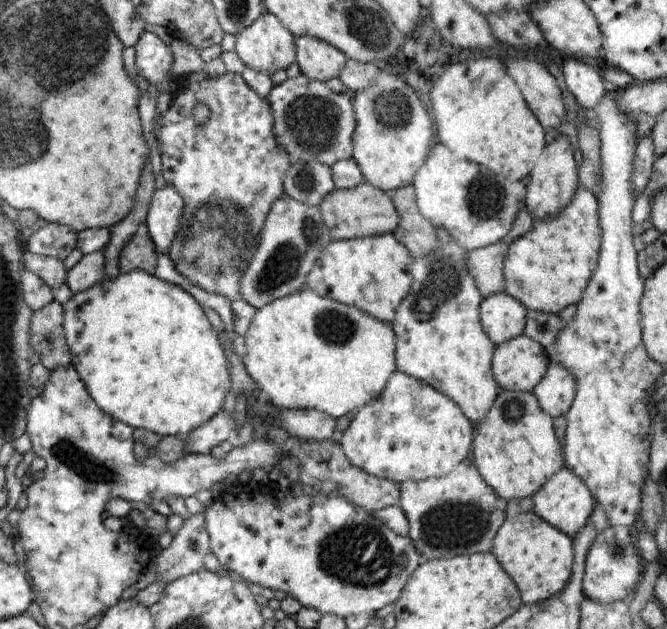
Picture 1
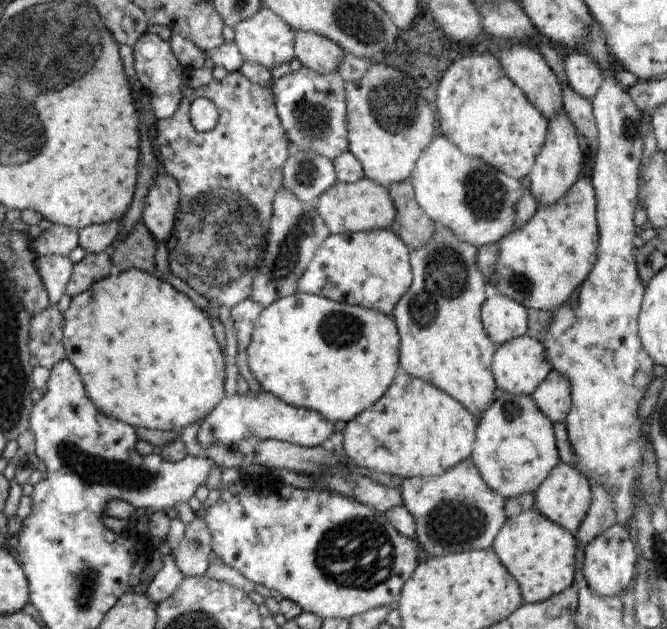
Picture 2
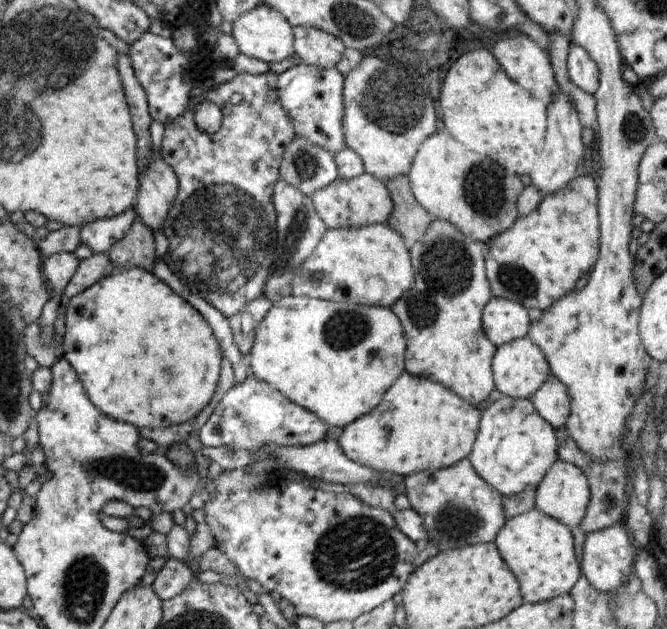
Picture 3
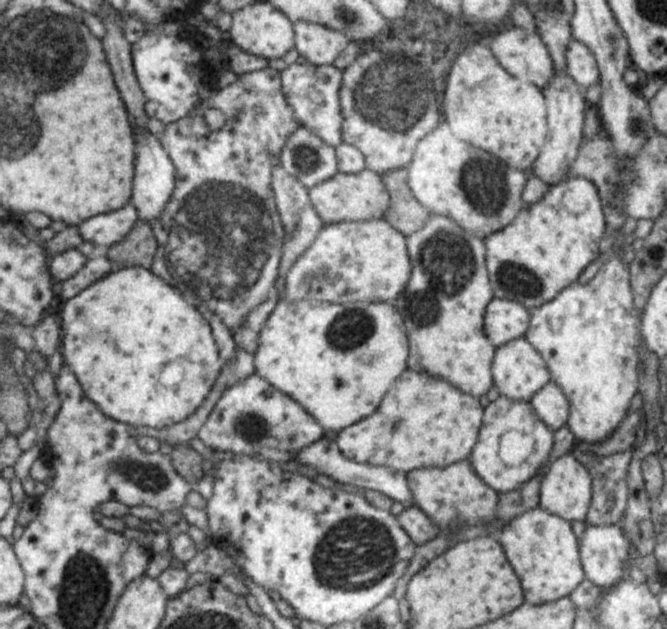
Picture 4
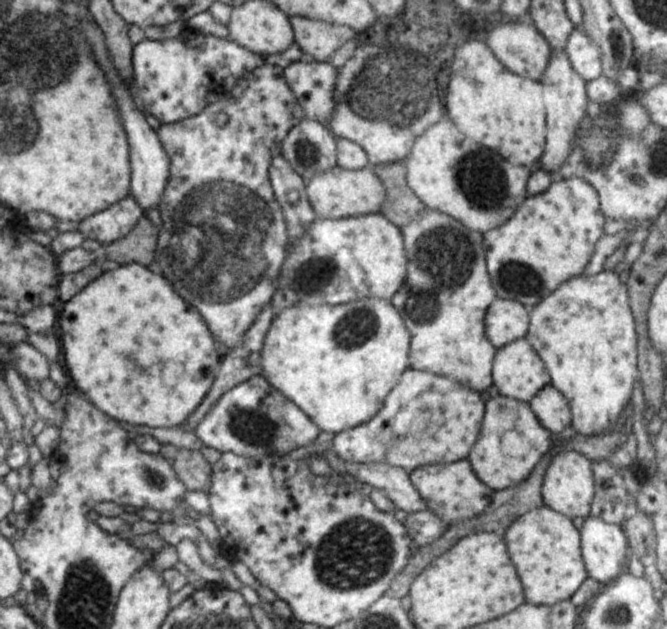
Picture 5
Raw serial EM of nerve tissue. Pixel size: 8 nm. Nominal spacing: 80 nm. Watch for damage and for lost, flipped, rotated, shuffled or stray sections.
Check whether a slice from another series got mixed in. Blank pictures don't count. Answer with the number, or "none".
none

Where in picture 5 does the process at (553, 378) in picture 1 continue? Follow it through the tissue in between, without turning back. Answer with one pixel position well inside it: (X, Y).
(551, 408)

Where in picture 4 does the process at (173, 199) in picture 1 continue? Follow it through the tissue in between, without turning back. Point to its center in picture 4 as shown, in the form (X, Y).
(154, 183)

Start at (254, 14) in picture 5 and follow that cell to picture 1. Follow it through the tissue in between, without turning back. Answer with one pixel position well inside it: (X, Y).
(267, 46)

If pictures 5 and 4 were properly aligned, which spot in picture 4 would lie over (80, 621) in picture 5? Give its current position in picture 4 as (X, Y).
(80, 621)

